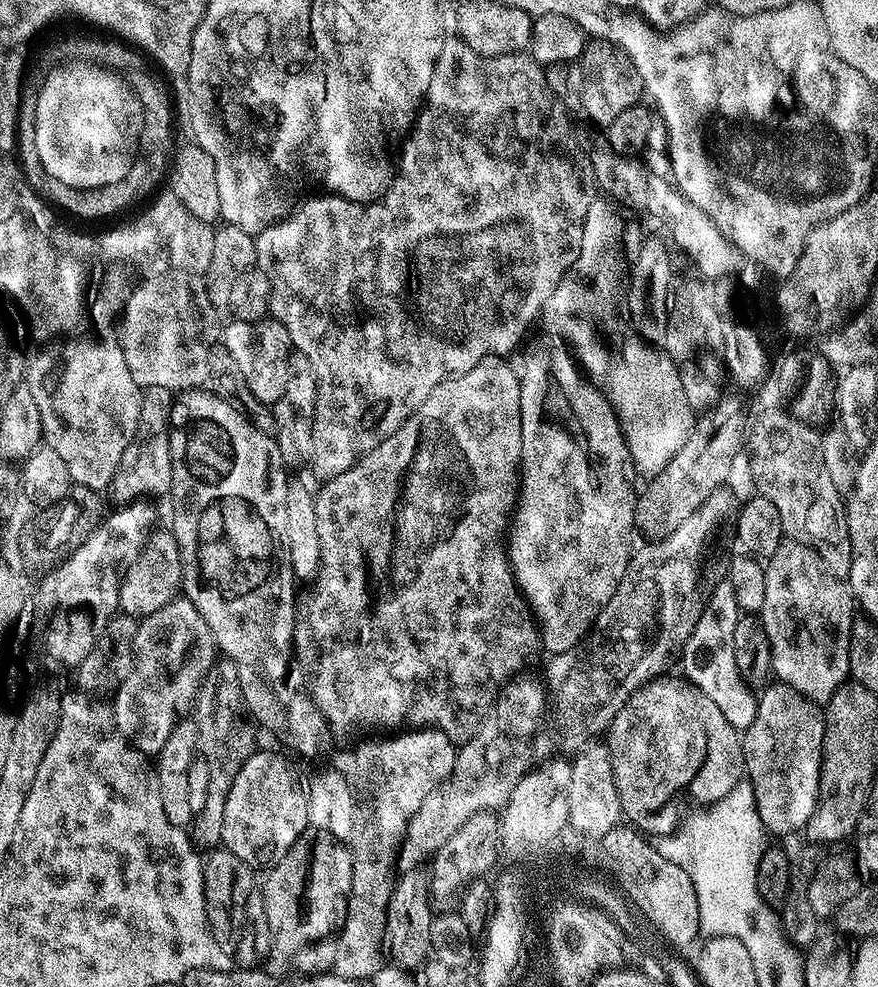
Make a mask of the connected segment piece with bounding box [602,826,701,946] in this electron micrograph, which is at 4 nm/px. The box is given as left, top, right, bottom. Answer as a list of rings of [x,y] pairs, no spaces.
[[[617,826],[602,837],[620,860],[620,879],[627,881],[627,888],[631,889],[632,897],[643,904],[652,920],[656,920],[665,932],[669,932],[672,940],[678,944],[687,941],[691,946],[695,945],[698,940],[696,936],[701,935],[698,898],[686,870],[666,859],[659,847],[656,849],[654,845],[647,844],[652,842],[645,839],[635,827]]]

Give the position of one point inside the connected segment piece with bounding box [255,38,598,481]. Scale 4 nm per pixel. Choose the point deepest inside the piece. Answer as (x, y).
(452, 263)

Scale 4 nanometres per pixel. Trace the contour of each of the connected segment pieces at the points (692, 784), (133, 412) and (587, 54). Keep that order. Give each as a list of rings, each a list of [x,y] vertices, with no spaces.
[[[668,675],[642,685],[606,729],[623,819],[649,837],[667,834],[660,815],[683,788],[688,788],[694,803],[713,806],[745,775],[741,733],[726,722],[722,710],[702,690],[679,675]]]
[[[69,339],[48,372],[29,367],[26,383],[42,414],[43,443],[66,462],[73,485],[100,494],[111,485],[118,462],[138,430],[142,390],[126,366],[119,343],[95,344],[84,339]]]
[[[589,39],[584,45],[584,54],[578,63],[584,79],[582,82],[582,112],[583,115],[588,115],[594,123],[606,126],[610,122],[614,122],[614,118],[618,118],[618,114],[622,114],[622,110],[630,110],[630,106],[641,103],[642,97],[645,95],[642,74],[638,74],[638,70],[621,48],[615,48],[608,40]]]

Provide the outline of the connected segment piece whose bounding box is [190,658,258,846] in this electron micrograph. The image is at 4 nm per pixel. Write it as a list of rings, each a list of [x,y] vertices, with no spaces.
[[[220,658],[212,665],[196,697],[194,719],[198,726],[198,742],[200,743],[198,752],[210,770],[210,786],[206,786],[206,807],[202,809],[202,814],[194,818],[190,835],[197,845],[216,846],[221,843],[224,807],[226,798],[230,794],[230,786],[238,770],[242,770],[244,763],[258,751],[257,729],[253,727],[246,715],[244,695],[238,678],[238,666],[235,662]]]

